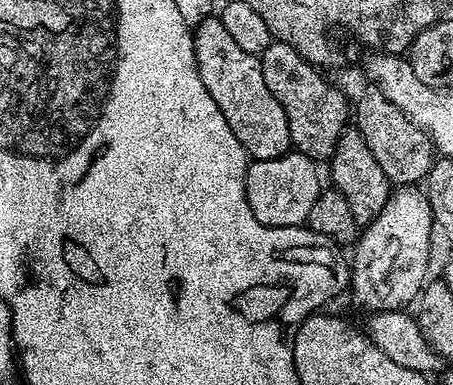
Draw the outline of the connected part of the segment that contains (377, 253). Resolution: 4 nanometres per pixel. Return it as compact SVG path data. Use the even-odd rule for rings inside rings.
M398 188L391 193L389 200L384 204L384 208L378 211L377 216L371 220L368 225L361 231L360 237L353 247L354 262L350 266L350 281L348 283L349 293L354 293L354 298L363 306L364 309L370 310L369 312L379 312L381 310L402 310L410 301L417 299L421 295L424 283L427 281L426 269L430 266L430 229L435 229L436 223L434 215L430 213L430 201L427 200L425 193L419 192L418 194L414 188Z

